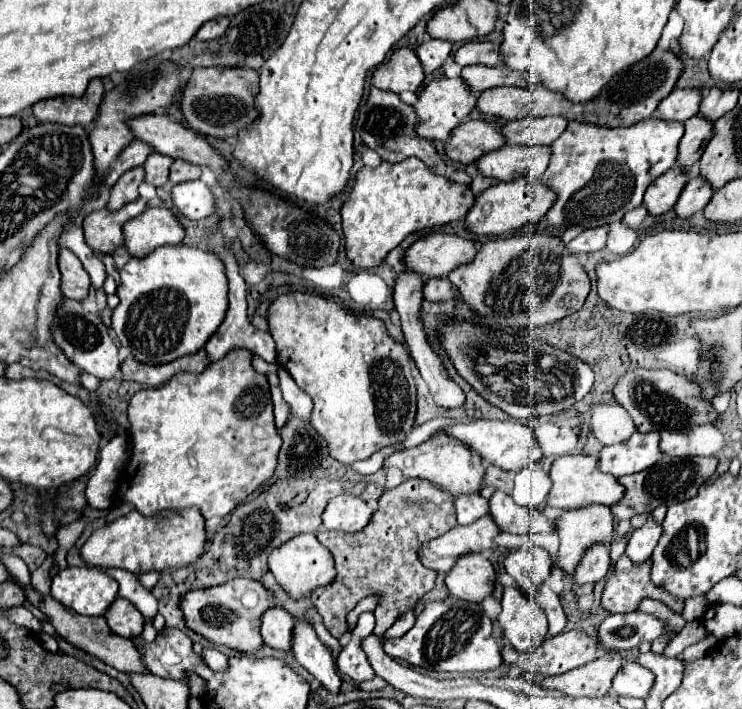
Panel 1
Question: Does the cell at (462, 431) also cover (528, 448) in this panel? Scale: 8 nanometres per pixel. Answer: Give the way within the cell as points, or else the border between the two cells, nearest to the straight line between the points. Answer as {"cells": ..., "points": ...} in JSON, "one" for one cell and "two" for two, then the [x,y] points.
{"cells":"one","points":[[517,444]]}

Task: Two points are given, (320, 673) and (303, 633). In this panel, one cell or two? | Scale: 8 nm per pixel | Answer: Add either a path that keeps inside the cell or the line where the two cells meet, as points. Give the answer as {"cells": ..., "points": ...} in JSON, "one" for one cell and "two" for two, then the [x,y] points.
{"cells":"one","points":[[303,658]]}

